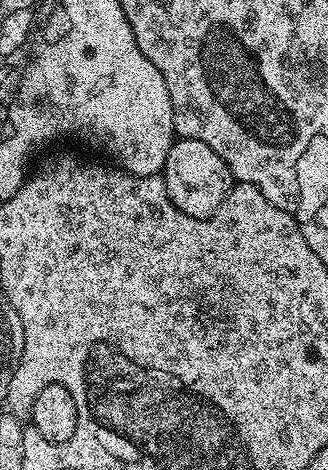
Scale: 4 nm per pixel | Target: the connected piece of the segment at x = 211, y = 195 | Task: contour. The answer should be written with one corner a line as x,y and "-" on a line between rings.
188,137
176,140
169,147
169,155
163,164
161,176
167,188
168,199
190,217
211,217
213,211
221,207
233,184
225,159
221,159
221,155
213,151
213,147
205,147
205,143

